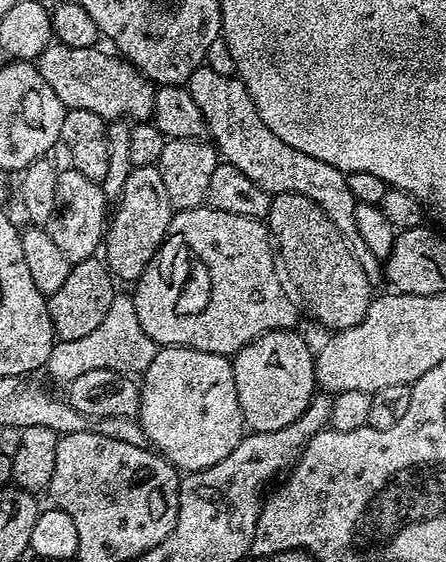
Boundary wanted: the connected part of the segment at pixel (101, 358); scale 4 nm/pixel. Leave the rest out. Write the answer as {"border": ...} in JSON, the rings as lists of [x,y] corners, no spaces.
{"border":[[[116,293],[103,322],[91,334],[79,339],[57,340],[46,361],[46,371],[62,383],[69,383],[85,372],[116,370],[127,375],[144,373],[155,358],[158,346],[148,336],[136,316],[135,303],[129,295]]]}

